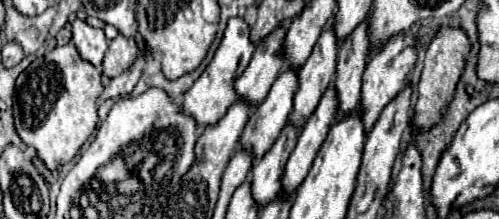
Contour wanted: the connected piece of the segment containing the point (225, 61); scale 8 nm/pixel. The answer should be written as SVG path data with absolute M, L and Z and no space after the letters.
M240 16L230 18L228 26L224 30L222 42L220 42L218 50L214 52L212 62L206 66L202 76L194 82L194 86L184 96L182 108L186 114L192 114L196 118L198 126L208 126L208 122L216 122L216 118L220 118L220 114L224 114L224 110L228 110L228 106L232 106L232 102L236 102L238 94L234 90L234 82L240 72L240 62L244 62L244 68L246 68L252 58L254 48L256 46L250 40L250 26L246 24L246 20Z

